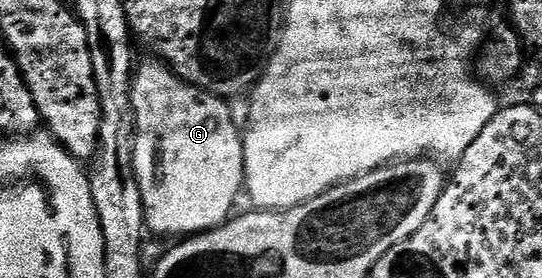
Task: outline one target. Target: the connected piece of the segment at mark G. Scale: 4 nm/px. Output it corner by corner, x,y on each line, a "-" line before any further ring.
147,59
143,66
134,70
131,78
131,106
135,112
135,150
131,156
131,166
135,172
137,187
143,200
143,210
147,220
146,228
151,229
159,237
175,237
171,239
186,239
196,233
207,233
211,229
217,229
226,223
232,216
231,208
235,205
239,193
244,192
245,178
243,175
243,138
241,136
240,126
235,126
235,117
231,114
231,109
226,100
221,97
214,97
211,93
202,93
197,87
187,85
182,79
167,68
157,59

